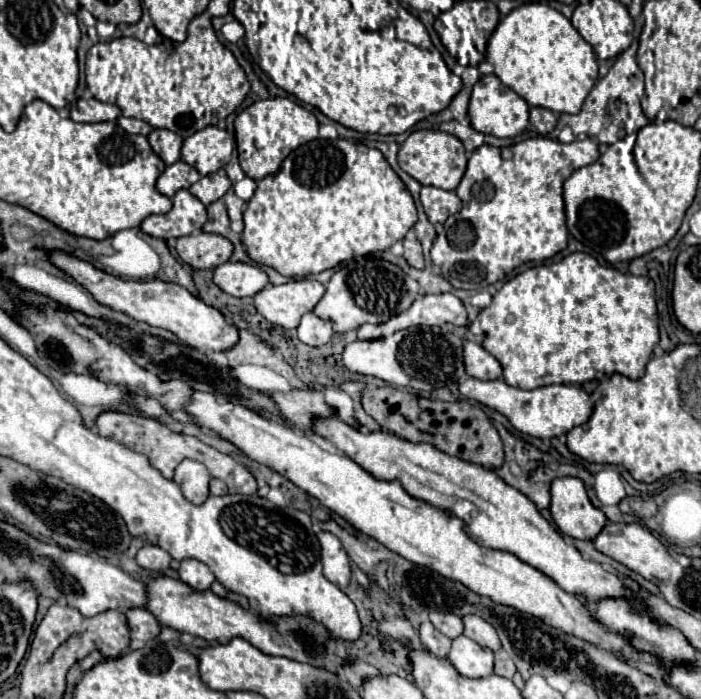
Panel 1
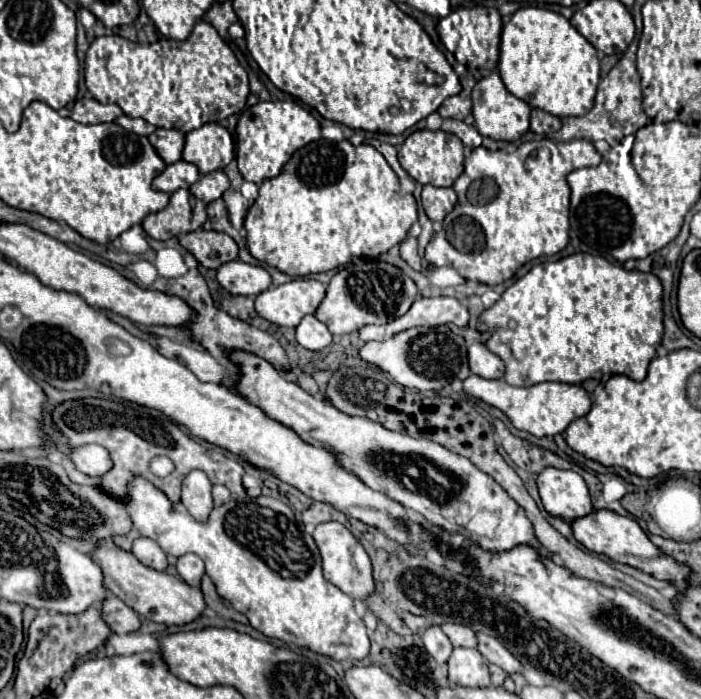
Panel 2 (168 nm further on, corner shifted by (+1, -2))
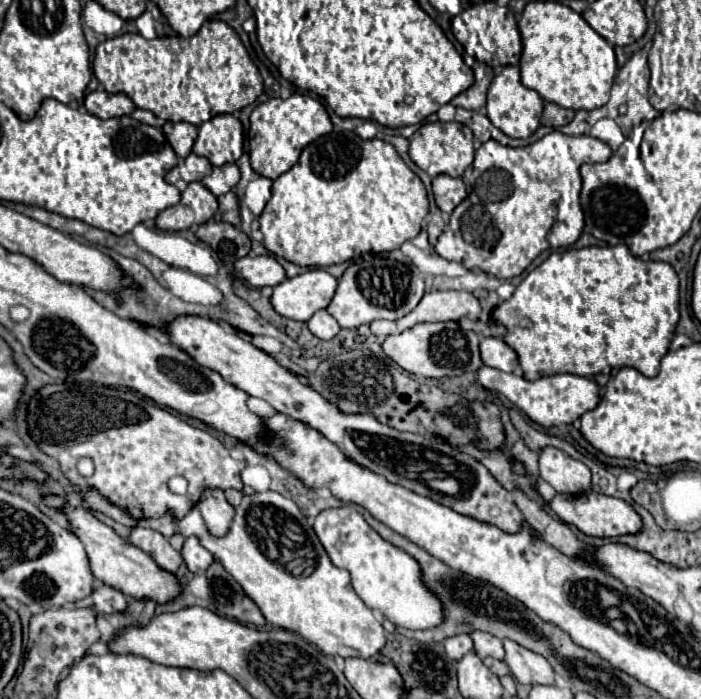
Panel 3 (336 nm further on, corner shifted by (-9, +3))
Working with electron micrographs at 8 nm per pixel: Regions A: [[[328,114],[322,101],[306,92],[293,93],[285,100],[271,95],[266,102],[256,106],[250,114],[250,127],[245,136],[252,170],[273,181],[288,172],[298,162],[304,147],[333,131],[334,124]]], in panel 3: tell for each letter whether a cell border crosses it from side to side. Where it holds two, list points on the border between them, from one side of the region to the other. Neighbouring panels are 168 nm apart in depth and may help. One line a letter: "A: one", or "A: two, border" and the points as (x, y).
A: one

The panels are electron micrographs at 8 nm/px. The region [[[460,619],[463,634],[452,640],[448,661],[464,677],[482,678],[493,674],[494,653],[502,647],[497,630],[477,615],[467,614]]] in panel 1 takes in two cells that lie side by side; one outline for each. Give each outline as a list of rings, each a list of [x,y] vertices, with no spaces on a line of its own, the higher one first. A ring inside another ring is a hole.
[[[473,614],[464,615],[460,618],[463,623],[463,634],[473,639],[479,645],[497,652],[501,647],[497,630],[481,617]]]
[[[465,635],[452,640],[447,658],[464,677],[482,678],[494,673],[494,651]]]

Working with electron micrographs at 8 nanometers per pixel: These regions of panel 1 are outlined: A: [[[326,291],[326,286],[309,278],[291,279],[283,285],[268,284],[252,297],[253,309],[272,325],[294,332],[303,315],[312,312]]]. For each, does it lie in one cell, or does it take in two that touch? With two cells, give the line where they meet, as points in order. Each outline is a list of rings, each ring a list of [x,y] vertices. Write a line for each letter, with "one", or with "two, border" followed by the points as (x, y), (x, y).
A: one

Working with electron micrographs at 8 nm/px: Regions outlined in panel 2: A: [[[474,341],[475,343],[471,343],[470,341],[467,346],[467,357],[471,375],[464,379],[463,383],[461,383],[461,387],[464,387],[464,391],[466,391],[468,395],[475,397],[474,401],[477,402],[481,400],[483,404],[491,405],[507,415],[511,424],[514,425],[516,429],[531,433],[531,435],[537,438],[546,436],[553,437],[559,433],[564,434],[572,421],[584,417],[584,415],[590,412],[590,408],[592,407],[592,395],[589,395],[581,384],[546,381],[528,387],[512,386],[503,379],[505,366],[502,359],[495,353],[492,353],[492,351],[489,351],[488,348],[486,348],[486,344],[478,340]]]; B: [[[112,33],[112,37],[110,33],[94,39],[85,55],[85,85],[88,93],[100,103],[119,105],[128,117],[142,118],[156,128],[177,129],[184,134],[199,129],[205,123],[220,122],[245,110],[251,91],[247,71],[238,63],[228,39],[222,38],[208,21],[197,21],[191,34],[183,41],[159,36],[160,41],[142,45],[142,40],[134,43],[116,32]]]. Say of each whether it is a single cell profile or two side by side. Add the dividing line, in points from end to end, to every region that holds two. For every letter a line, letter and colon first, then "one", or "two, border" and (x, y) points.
A: two, border (471, 374), (478, 374), (484, 378), (502, 378)
B: one

